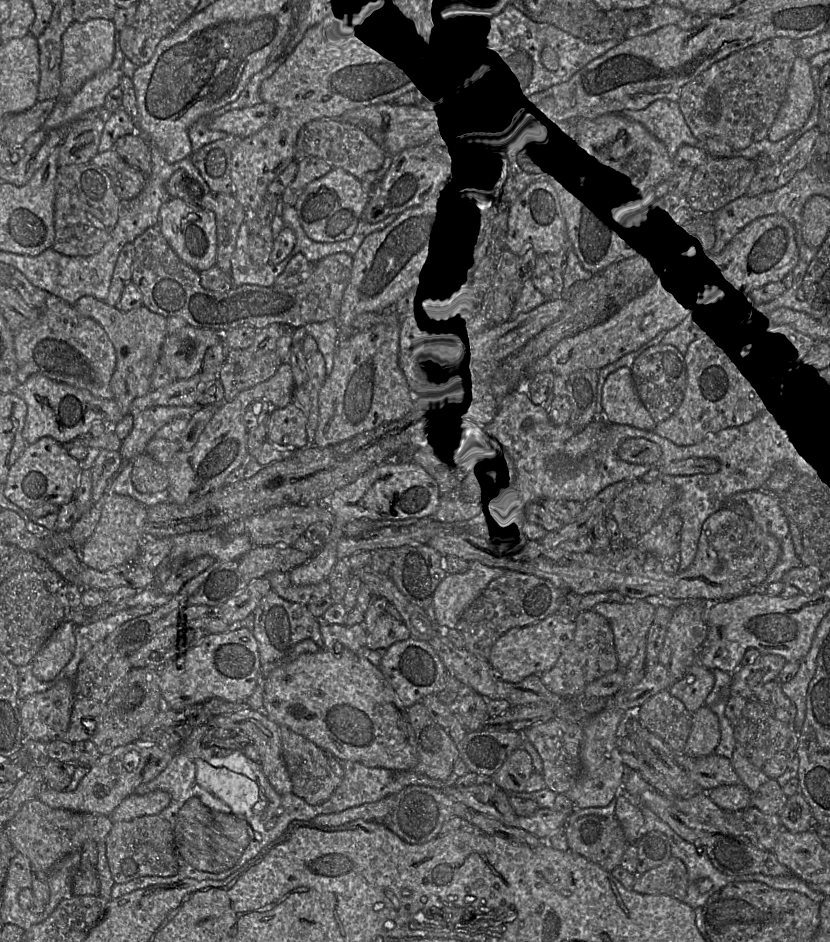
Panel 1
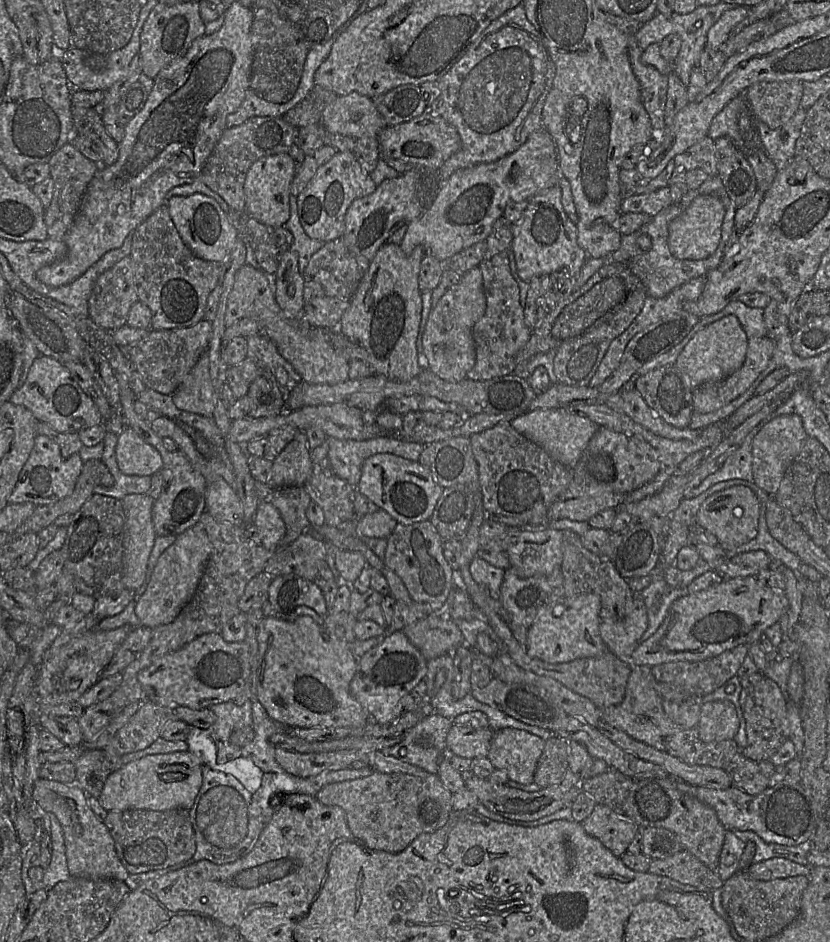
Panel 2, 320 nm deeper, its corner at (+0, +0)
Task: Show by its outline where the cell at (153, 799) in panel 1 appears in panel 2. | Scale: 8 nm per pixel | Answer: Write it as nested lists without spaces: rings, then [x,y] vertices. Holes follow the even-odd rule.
[[[191,752],[154,754],[132,761],[112,772],[98,797],[107,811],[171,809],[190,810],[202,785],[202,770]]]

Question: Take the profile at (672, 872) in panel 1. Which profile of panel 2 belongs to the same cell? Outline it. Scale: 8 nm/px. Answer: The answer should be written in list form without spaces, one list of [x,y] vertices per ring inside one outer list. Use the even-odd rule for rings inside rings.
[[[686,850],[665,859],[651,860],[649,873],[667,876],[682,884],[694,886],[703,891],[722,888],[723,880],[700,860]]]

